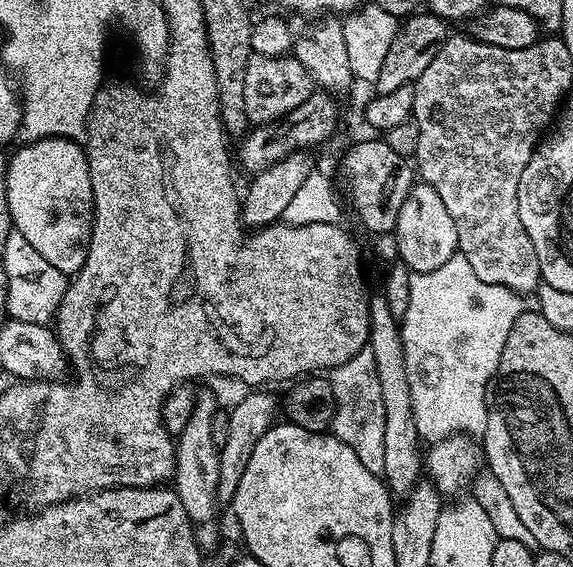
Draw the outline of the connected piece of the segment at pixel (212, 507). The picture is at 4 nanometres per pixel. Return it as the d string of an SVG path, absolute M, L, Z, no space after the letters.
M200 391L196 396L196 407L192 410L190 421L186 421L186 429L175 440L176 444L176 474L174 489L182 501L182 509L186 509L187 516L196 532L196 543L203 549L214 546L220 535L216 519L218 500L218 457L220 448L214 445L214 436L210 430L210 421L214 421L214 413L218 410L216 399L208 391Z

